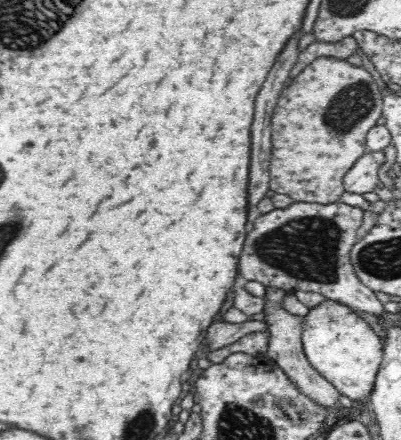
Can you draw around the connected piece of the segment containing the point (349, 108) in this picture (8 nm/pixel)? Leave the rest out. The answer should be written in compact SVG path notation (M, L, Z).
M322 57L310 63L303 76L293 78L293 84L283 90L277 100L271 130L273 130L273 156L271 156L270 189L283 194L294 202L317 203L318 205L339 202L345 192L343 178L366 150L366 136L382 116L384 99L377 82L365 68L352 66L342 59Z

